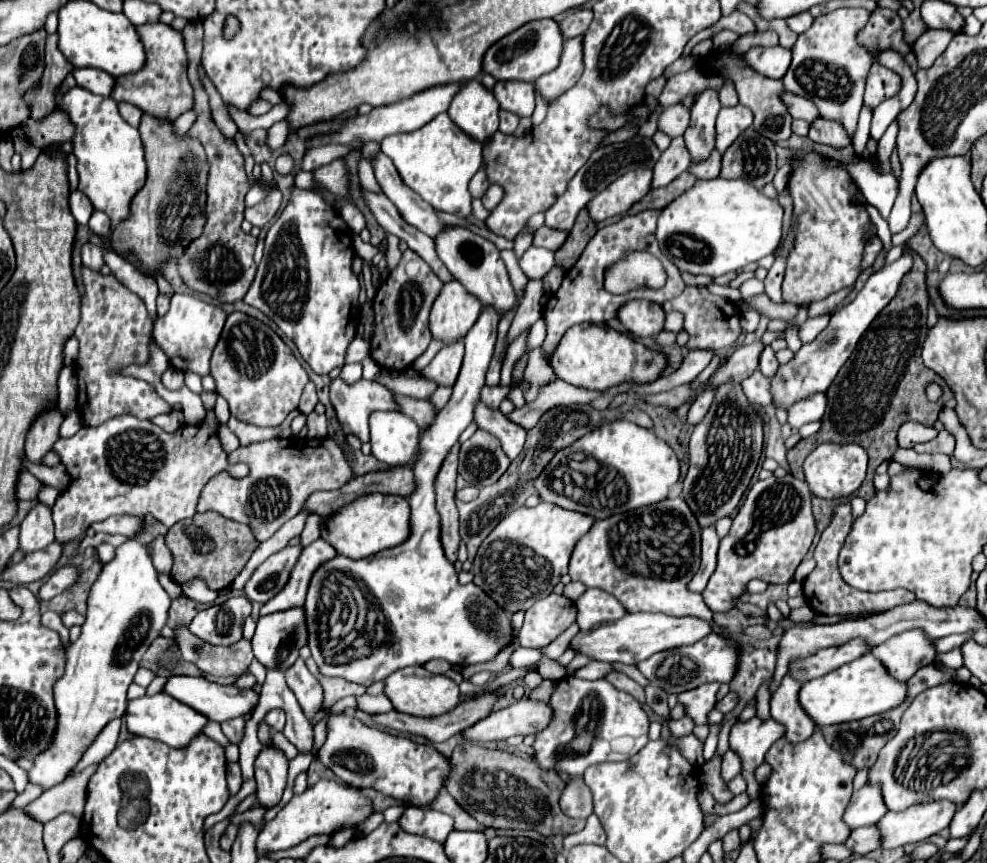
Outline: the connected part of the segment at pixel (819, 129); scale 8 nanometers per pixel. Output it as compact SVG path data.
M817 118L811 124L809 138L817 144L827 144L833 148L845 148L849 144L847 132L843 132L843 126L839 122L831 122L825 118Z

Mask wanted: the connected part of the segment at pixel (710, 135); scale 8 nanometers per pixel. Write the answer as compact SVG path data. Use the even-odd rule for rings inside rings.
M705 90L697 96L691 108L689 128L683 134L691 164L703 162L715 148L715 116L719 108L721 104L715 90Z

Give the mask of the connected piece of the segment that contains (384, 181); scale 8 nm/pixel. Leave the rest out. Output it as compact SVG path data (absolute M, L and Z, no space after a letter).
M377 152L371 160L375 180L381 186L383 194L397 206L403 220L417 230L425 232L431 238L437 238L441 232L445 232L449 226L439 220L437 212L433 212L431 204L427 204L419 194L415 194L411 188L407 188L395 170L391 158L383 156L383 152Z

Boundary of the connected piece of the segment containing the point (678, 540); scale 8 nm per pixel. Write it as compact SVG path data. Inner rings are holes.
M679 496L631 512L613 514L607 520L597 520L587 532L587 536L581 536L579 542L575 544L569 562L569 576L573 580L583 580L587 588L601 588L607 594L615 596L623 604L623 608L627 608L627 612L663 612L669 616L695 616L707 620L713 632L721 632L723 628L713 622L711 610L705 606L701 594L693 594L687 588L691 576L699 570L699 564L701 564L701 528L687 502Z

